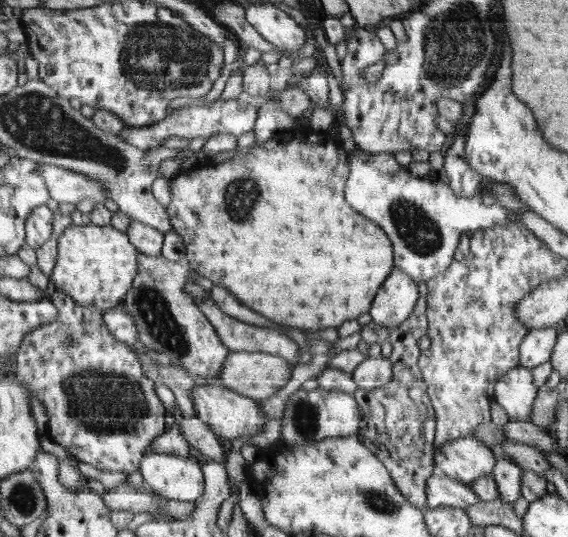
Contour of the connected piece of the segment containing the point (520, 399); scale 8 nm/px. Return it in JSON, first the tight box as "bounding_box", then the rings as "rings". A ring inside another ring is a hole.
{"bounding_box":[494,364,538,421],"rings":[[[519,364],[499,377],[494,401],[505,408],[511,421],[531,421],[538,390],[531,369]]]}

